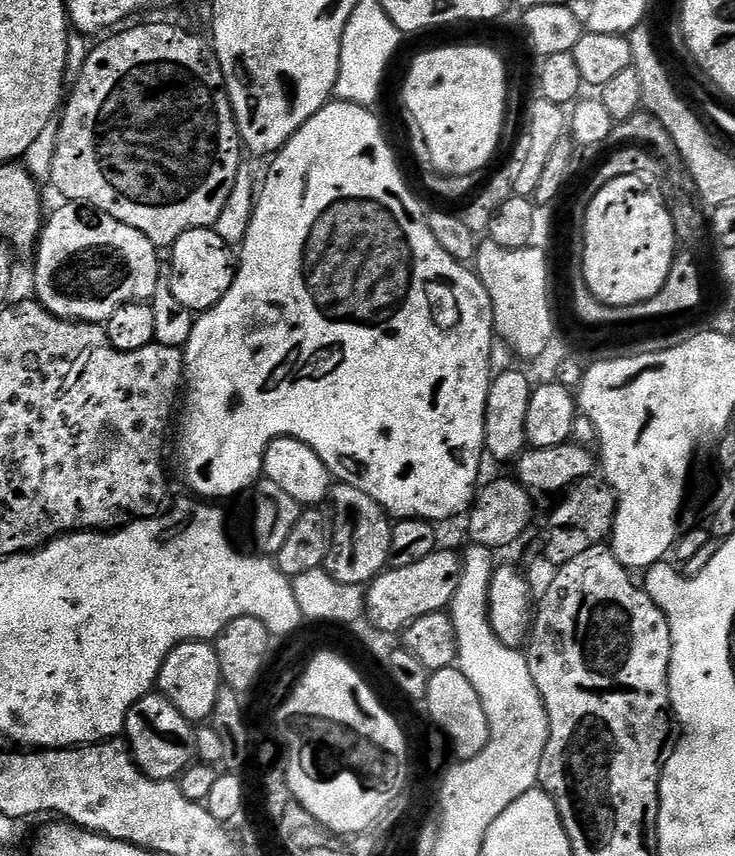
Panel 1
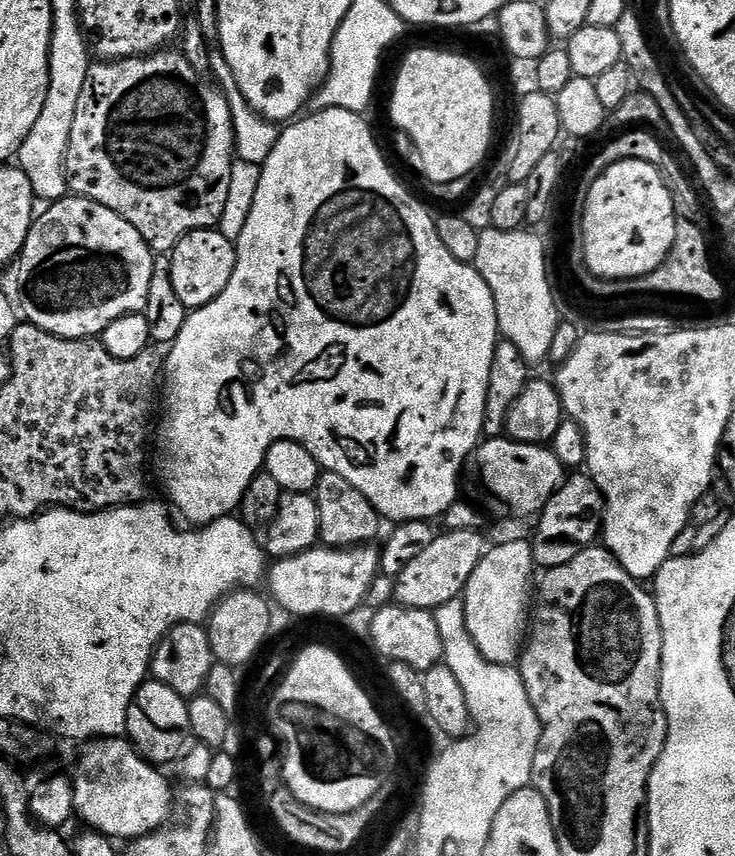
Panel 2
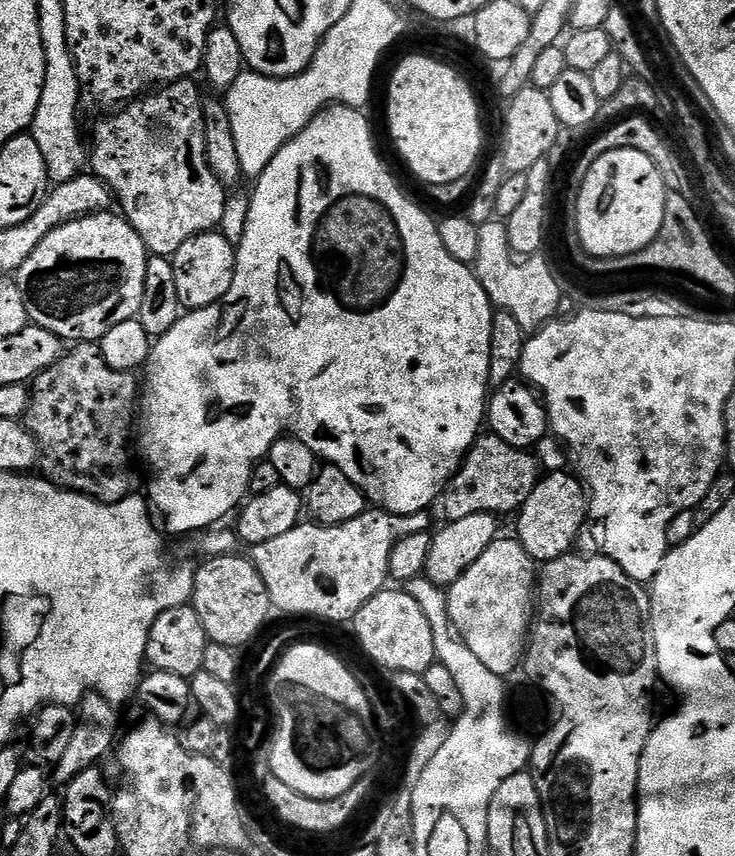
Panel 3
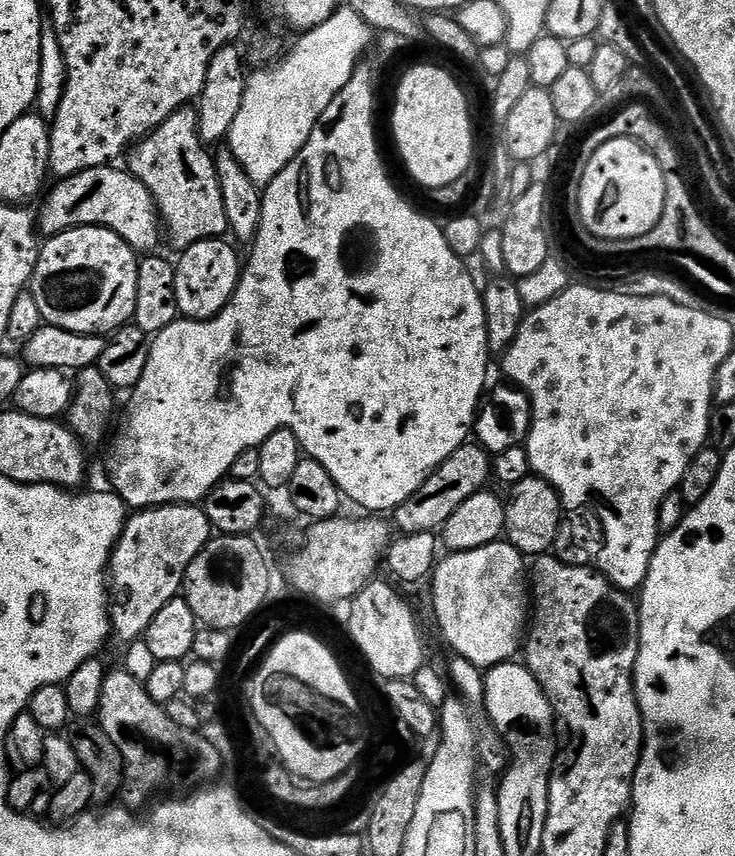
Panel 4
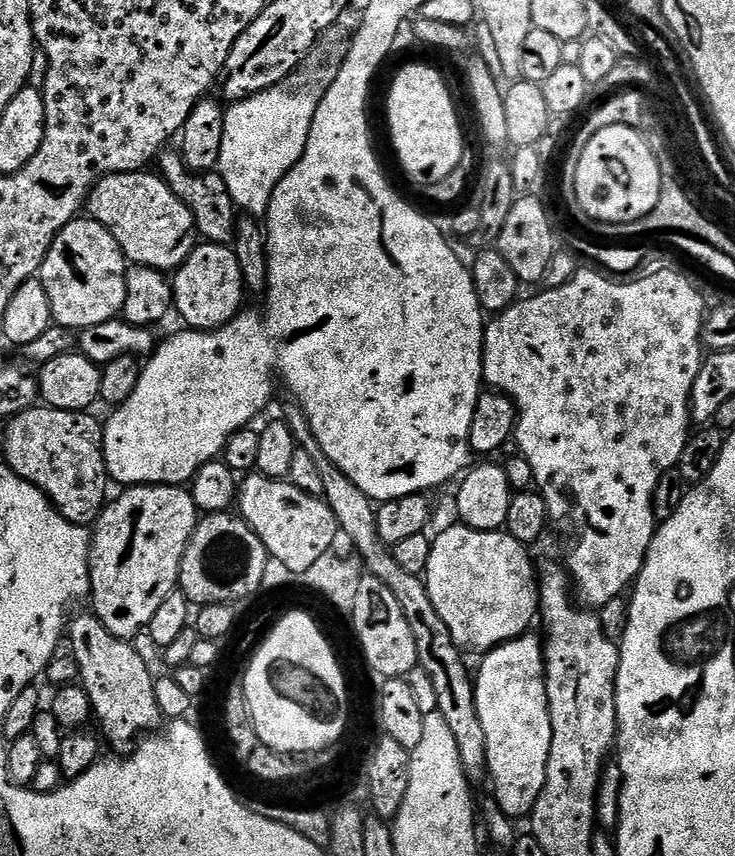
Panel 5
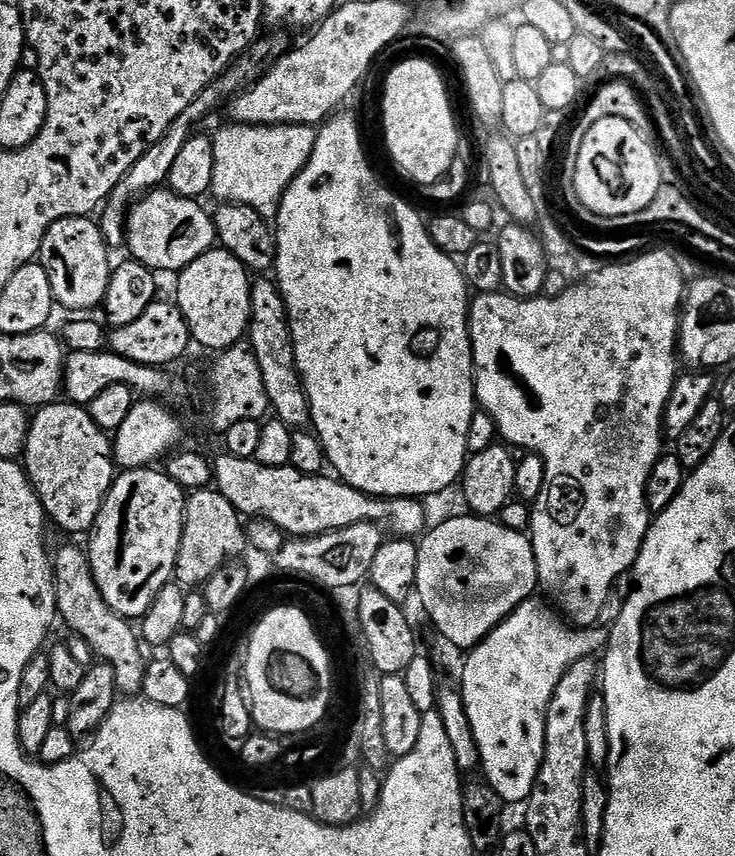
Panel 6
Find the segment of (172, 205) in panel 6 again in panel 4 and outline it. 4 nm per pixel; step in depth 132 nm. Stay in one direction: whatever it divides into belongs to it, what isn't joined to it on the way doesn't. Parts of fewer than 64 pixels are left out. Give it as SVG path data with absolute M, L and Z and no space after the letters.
M105 166L102 168L91 168L82 170L73 176L65 176L52 188L52 193L48 197L43 197L44 205L38 208L38 228L45 237L57 236L71 228L105 228L111 232L116 232L118 238L122 238L132 251L137 254L152 254L157 251L162 240L162 225L160 222L160 212L156 208L154 198L150 190L138 178L134 178L132 173L120 166Z

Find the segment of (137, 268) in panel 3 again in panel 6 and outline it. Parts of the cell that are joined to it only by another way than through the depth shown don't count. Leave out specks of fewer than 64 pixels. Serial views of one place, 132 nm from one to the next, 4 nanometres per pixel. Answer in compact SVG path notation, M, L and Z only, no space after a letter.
M86 216L62 218L46 230L38 263L50 277L50 290L54 290L54 298L61 309L69 308L72 314L88 314L91 308L99 309L103 305L114 267L114 260L108 255L110 249L95 219Z

